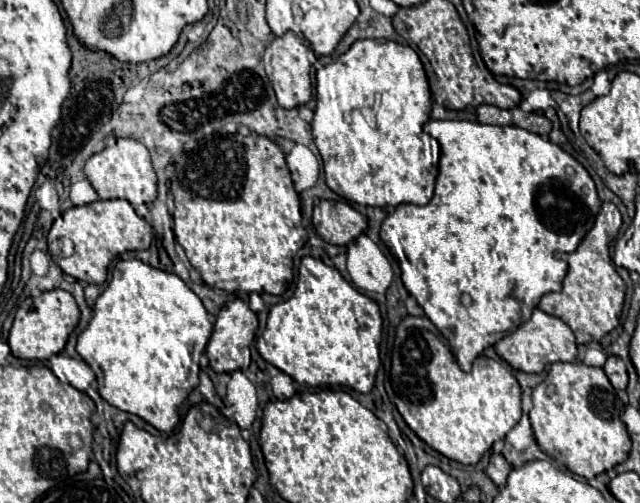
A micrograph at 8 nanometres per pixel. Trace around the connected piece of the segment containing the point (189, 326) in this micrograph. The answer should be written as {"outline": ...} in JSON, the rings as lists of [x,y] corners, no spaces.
{"outline":[[[134,258],[120,260],[114,266],[112,282],[96,300],[92,320],[88,328],[78,336],[76,350],[96,370],[98,392],[108,404],[140,416],[160,432],[172,434],[180,422],[180,406],[200,382],[198,364],[210,332],[212,322],[204,304],[176,274],[152,268]]]}

